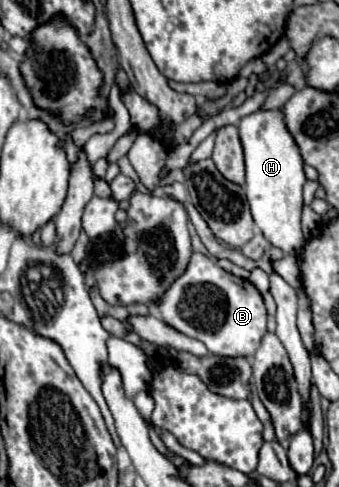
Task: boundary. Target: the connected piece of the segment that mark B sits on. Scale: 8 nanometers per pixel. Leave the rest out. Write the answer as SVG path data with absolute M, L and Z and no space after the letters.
M205 254L191 256L185 274L181 274L181 278L177 278L177 282L173 282L161 298L157 298L155 308L167 326L189 338L201 340L215 356L253 358L261 338L267 332L265 302L259 290L251 282L239 280L225 272Z

